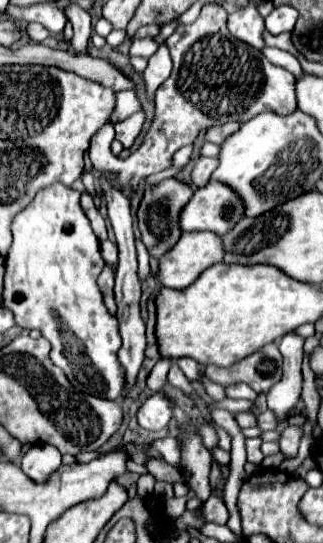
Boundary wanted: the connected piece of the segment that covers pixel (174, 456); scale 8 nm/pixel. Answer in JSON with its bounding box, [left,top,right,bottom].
[151,437,183,469]

